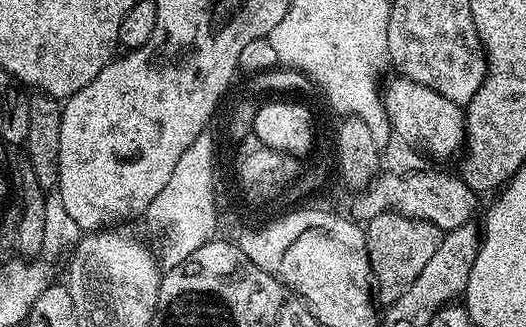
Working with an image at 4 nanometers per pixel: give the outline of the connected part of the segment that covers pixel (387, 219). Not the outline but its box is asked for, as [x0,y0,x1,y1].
[365,212,441,308]

